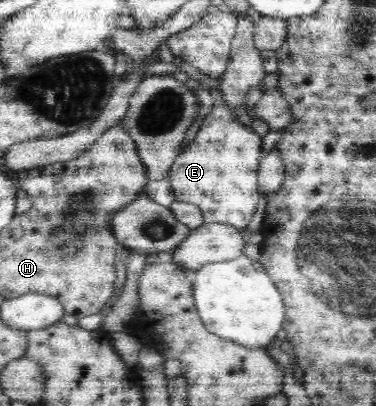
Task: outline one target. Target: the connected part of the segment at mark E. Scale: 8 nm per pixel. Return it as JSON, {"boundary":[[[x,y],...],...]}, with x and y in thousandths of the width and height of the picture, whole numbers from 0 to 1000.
{"boundary":[[[566,219],[559,234],[564,236],[559,254],[564,273],[537,298],[519,340],[465,389],[447,426],[447,443],[465,470],[468,493],[524,505],[540,525],[540,544],[604,549],[644,567],[662,552],[691,488],[684,448],[686,409],[699,389],[697,340],[684,330],[662,328],[657,315],[628,296],[609,259],[593,249],[582,222]]]}

